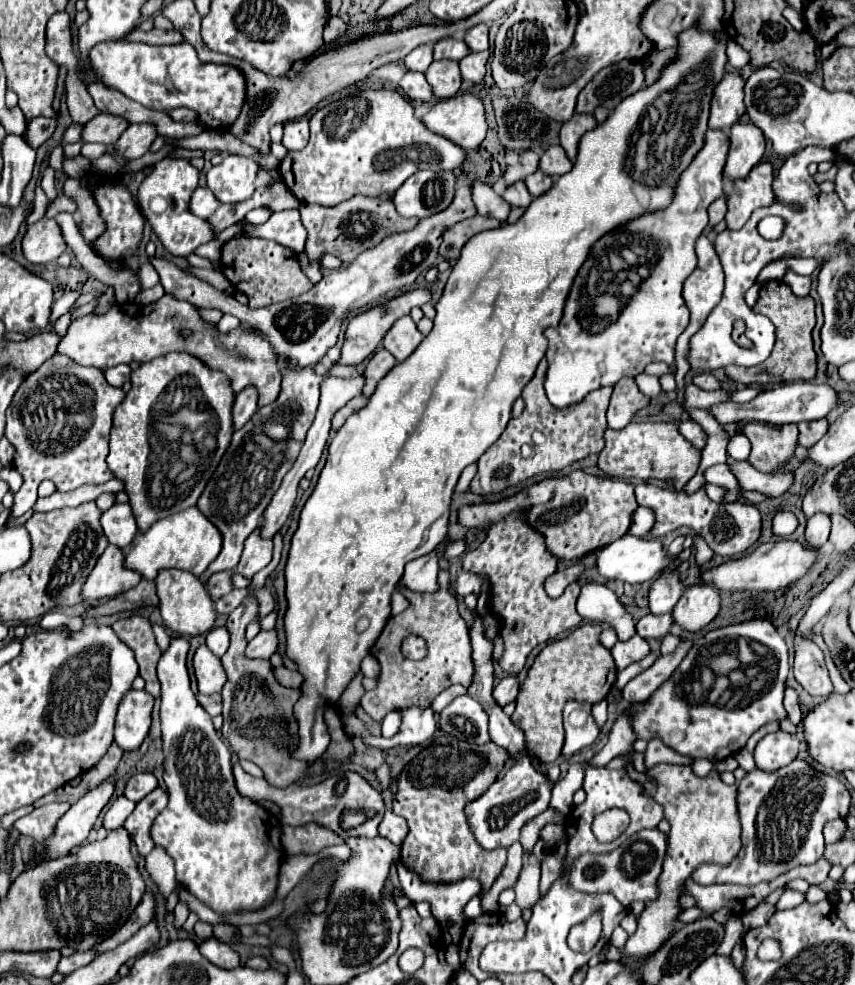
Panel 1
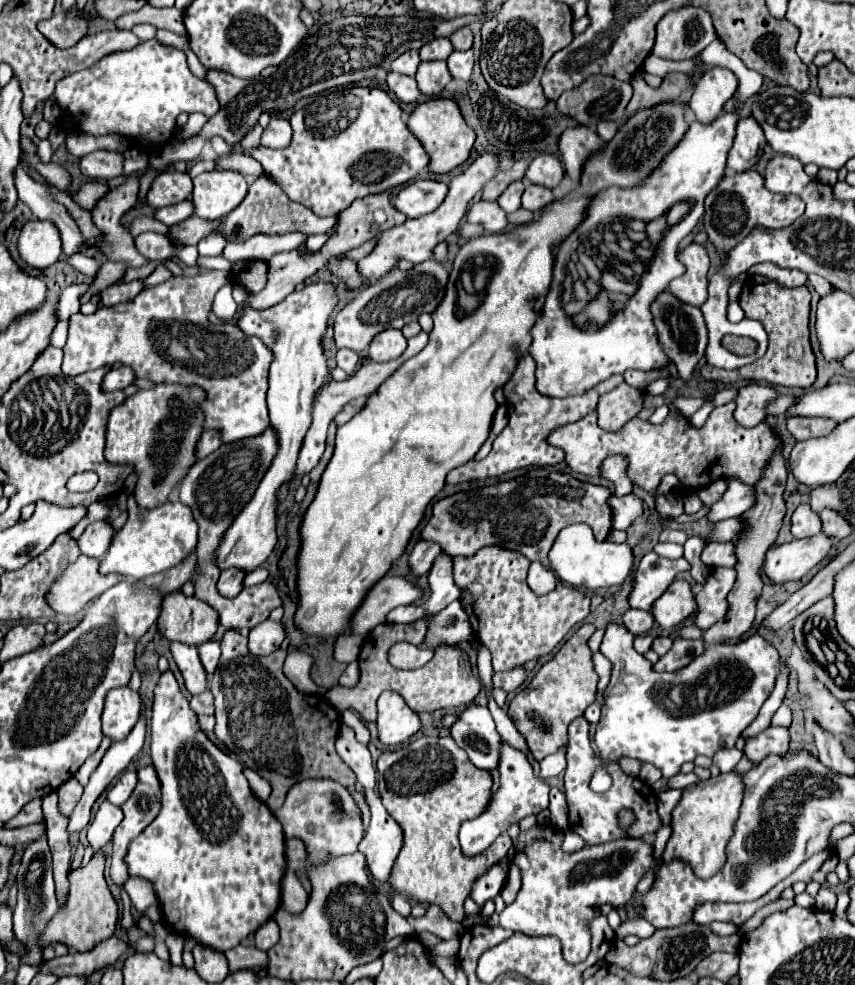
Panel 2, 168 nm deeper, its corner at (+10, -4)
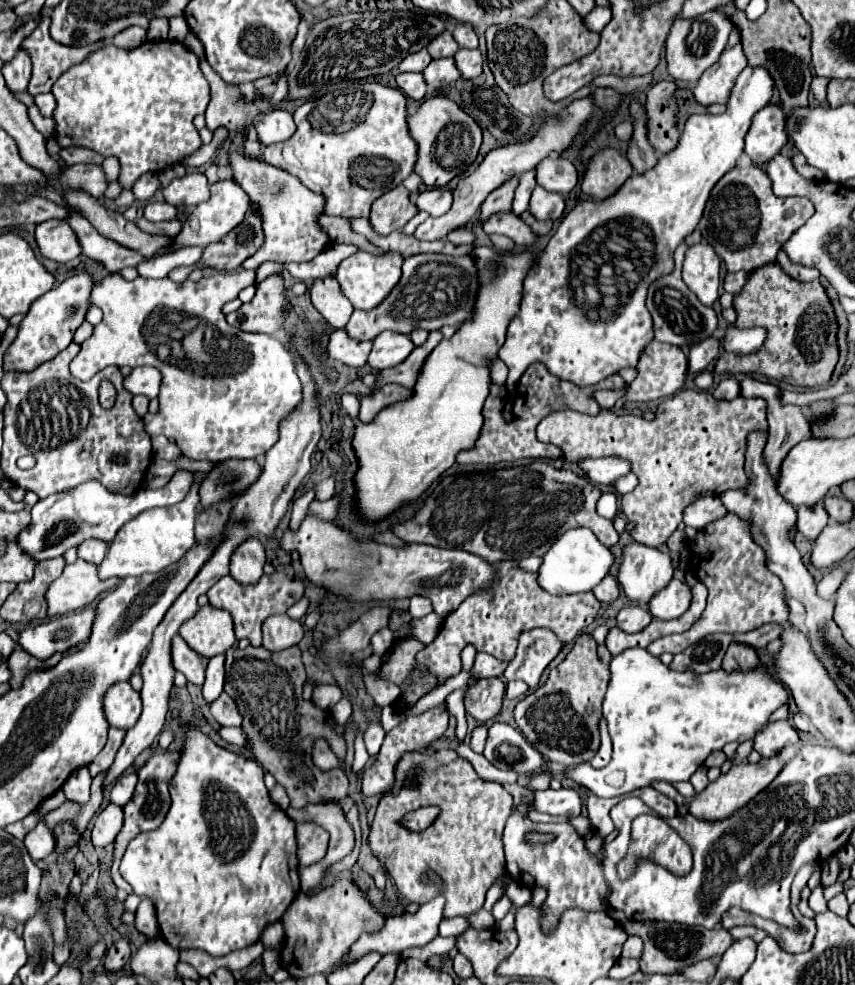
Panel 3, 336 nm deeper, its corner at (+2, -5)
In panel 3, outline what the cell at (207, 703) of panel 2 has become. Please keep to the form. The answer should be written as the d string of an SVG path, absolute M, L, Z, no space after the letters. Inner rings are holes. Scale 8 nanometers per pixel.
M222 692L222 696L218 696L214 702L210 702L210 714L222 726L240 726L238 708L236 708L236 704L230 700L230 696L226 692Z

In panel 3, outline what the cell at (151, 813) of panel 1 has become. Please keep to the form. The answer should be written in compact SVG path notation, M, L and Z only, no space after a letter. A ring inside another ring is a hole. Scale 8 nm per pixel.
M164 752L164 754L154 754L140 770L138 770L138 786L136 792L132 796L132 800L124 806L124 826L120 830L120 834L116 836L116 848L114 848L114 864L112 864L112 880L116 884L116 888L126 890L128 894L132 892L132 888L128 888L128 882L122 880L118 866L120 866L120 858L126 852L126 846L132 838L136 838L140 832L146 830L156 830L162 820L166 818L166 812L170 808L170 794L168 794L168 782L176 772L176 760L178 760L178 752Z

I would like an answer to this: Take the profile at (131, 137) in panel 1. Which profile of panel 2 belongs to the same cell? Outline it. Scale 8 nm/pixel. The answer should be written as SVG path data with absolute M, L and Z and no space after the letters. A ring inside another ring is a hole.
M96 151L80 159L80 171L92 181L108 181L122 175L122 153Z

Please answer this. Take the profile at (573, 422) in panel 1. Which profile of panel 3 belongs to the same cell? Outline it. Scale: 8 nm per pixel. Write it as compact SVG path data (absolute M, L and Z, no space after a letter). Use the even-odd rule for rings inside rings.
M536 362L530 364L524 374L520 376L516 390L514 390L514 420L506 422L504 418L484 418L484 432L476 444L476 448L468 452L460 452L456 458L458 464L498 464L498 462L514 462L520 458L562 458L562 452L552 444L542 444L536 440L536 426L544 416L556 412L556 410L576 410L576 412L590 412L598 414L600 406L594 400L596 390L616 390L622 388L624 380L618 374L608 376L596 388L576 388L574 384L568 384L564 380L556 380L550 372L544 370L544 364Z

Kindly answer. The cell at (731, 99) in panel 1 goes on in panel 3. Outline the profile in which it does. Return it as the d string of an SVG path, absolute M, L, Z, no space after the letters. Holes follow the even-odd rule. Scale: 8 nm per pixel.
M736 44L734 48L726 48L716 64L712 64L696 82L694 86L694 98L698 104L708 108L710 104L726 104L728 96L732 92L732 86L736 84L738 74L746 68L746 56L742 52L742 46Z

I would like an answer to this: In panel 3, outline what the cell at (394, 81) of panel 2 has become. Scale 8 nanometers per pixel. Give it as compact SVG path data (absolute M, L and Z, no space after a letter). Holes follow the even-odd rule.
M398 74L398 88L412 100L422 100L426 94L426 82L422 74Z

